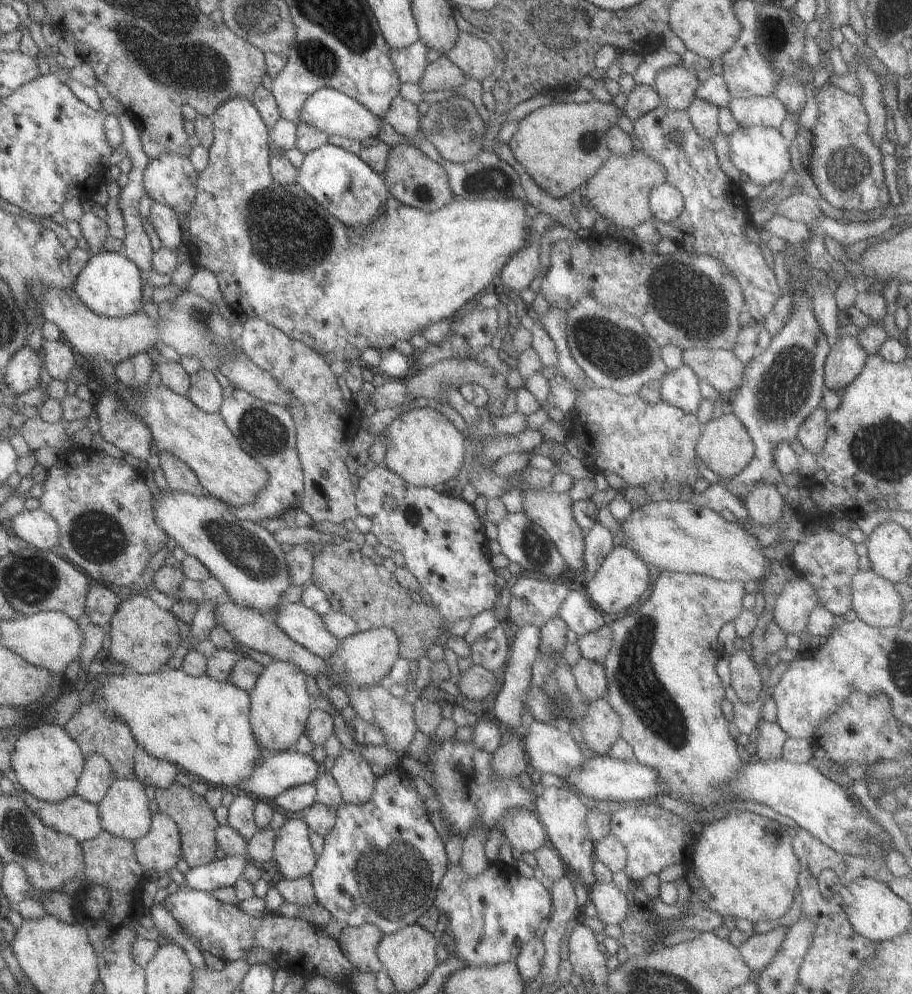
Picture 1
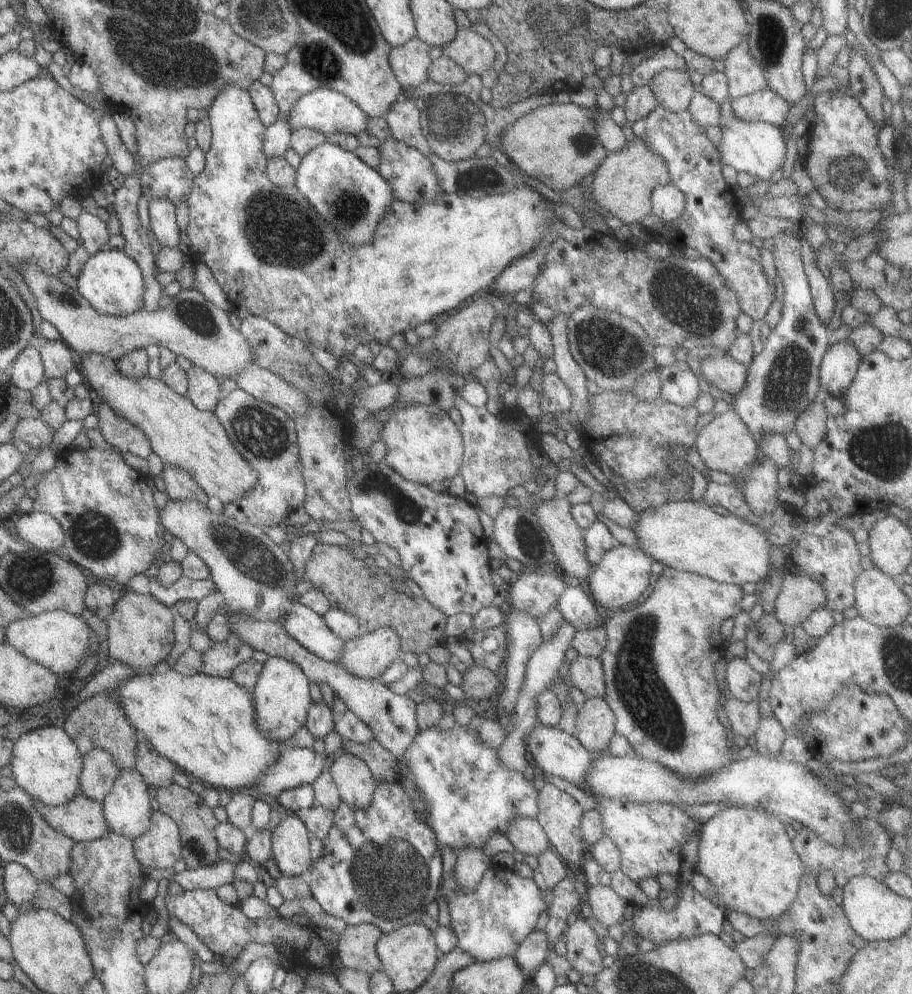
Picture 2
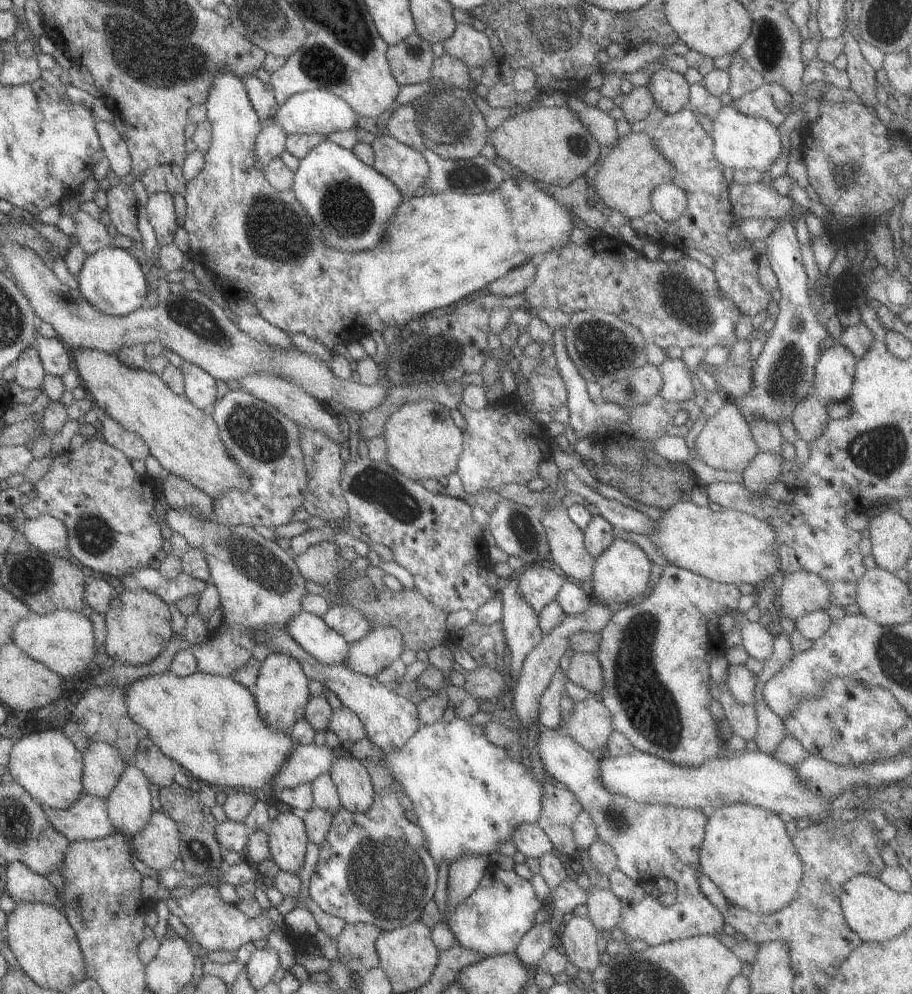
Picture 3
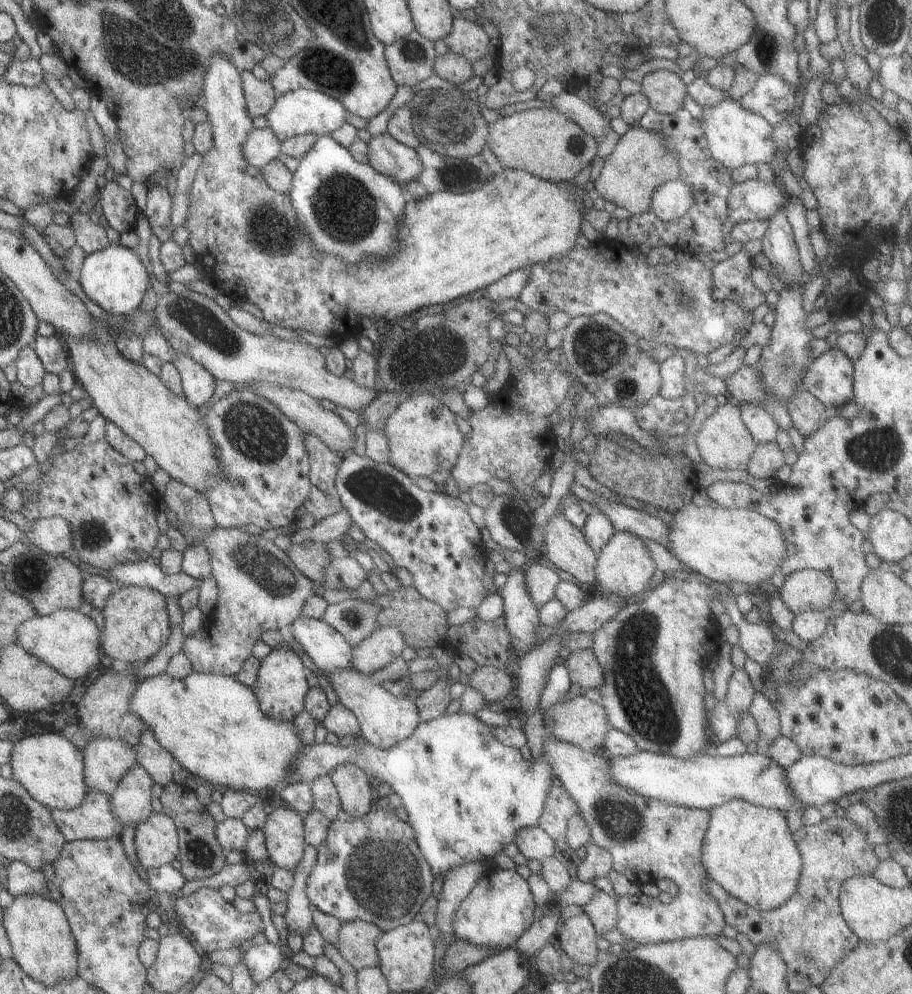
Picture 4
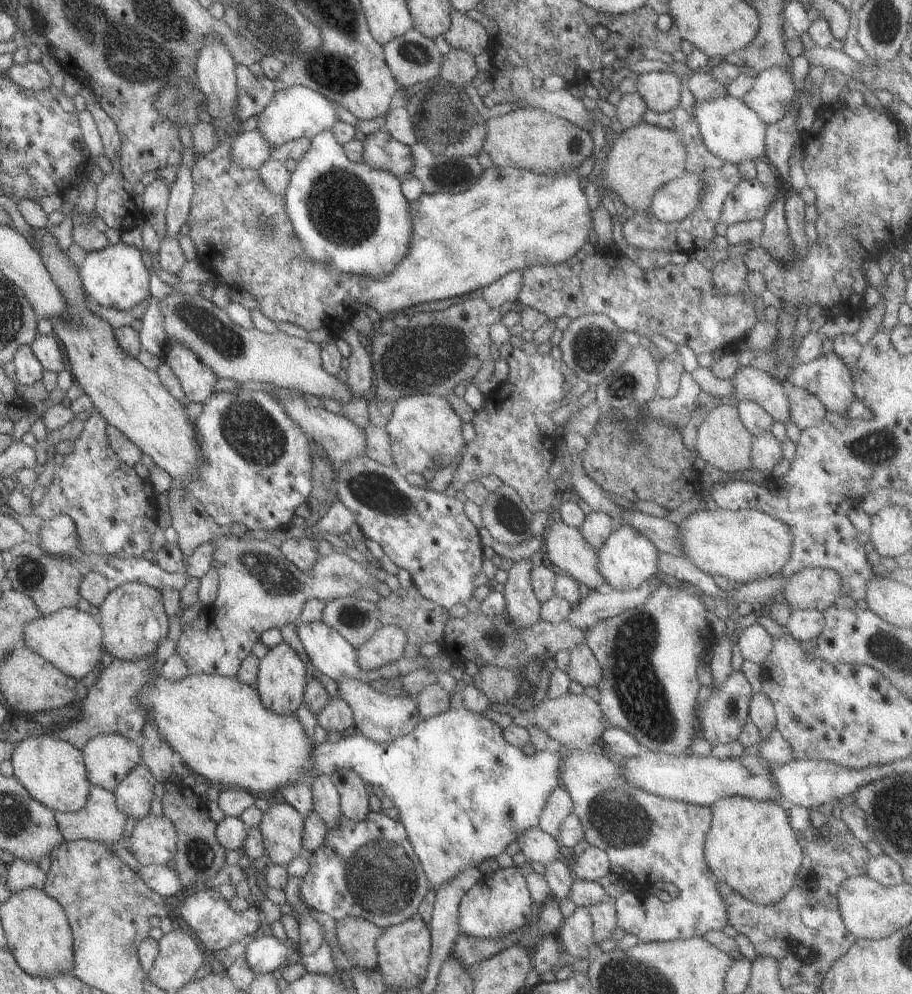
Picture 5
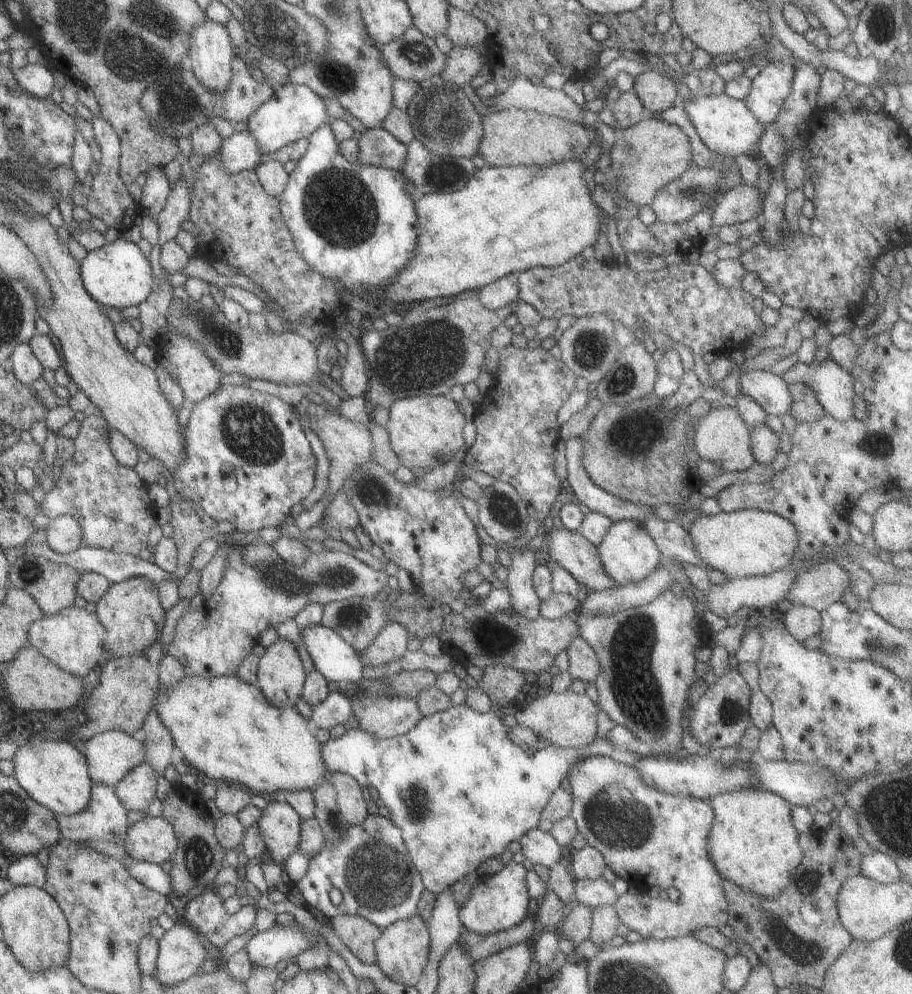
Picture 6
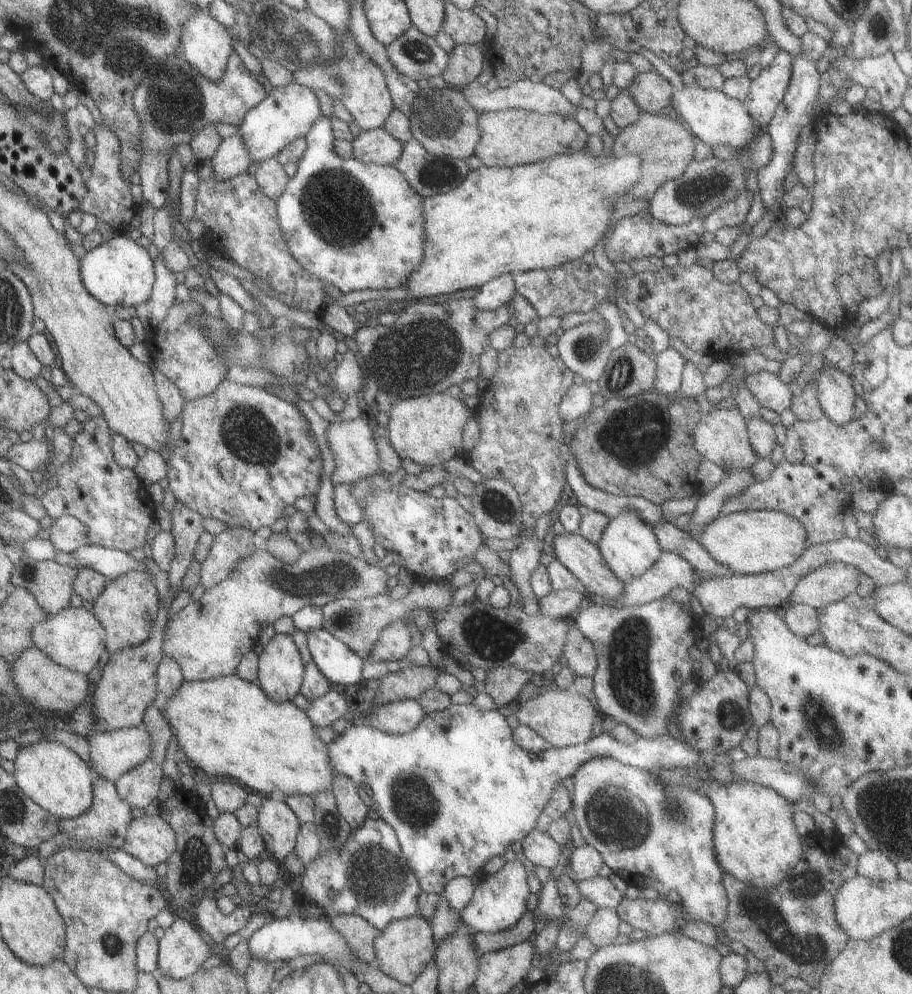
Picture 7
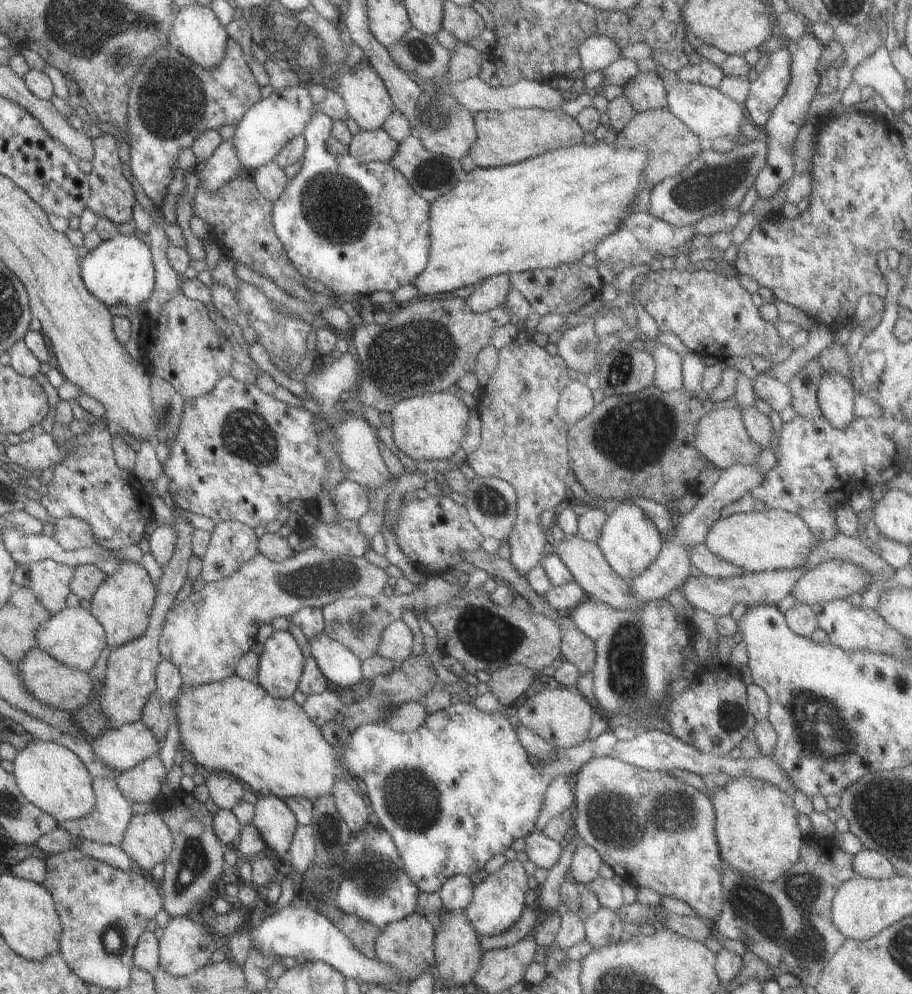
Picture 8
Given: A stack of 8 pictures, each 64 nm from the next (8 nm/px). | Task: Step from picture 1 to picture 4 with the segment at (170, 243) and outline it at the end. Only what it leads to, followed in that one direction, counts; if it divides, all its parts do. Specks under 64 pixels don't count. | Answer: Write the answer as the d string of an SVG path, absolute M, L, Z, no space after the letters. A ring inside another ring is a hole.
M152 184L148 188L146 207L143 213L148 219L152 233L162 243L172 239L174 230L170 220L172 203L173 198L166 187Z

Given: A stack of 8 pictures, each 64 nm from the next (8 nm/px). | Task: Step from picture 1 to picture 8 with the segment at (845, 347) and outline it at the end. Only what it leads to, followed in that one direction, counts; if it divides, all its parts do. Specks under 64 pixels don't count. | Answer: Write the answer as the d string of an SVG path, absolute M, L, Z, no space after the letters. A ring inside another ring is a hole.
M823 371L817 388L817 401L822 416L832 426L843 429L854 420L855 395L851 379L837 372Z

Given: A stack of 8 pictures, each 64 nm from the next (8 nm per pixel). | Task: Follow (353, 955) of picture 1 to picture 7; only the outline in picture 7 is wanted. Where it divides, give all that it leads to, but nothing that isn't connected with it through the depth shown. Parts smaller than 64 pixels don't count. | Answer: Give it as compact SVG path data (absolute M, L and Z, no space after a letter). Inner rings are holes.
M336 915L330 918L332 928L342 935L355 958L361 962L376 962L374 939L380 931L359 915Z

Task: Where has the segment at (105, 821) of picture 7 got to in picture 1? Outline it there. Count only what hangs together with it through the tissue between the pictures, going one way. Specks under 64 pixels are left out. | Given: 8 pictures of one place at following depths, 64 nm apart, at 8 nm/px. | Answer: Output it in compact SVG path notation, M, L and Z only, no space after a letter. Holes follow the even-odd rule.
M16 787L12 794L18 795L48 828L75 838L79 843L98 836L103 830L97 804L86 802L74 794L62 802L51 803L34 798Z

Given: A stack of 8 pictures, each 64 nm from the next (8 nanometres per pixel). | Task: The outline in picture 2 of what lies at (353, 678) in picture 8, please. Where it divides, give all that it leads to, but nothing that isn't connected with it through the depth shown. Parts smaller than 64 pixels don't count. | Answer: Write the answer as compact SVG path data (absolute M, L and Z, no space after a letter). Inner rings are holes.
M298 600L290 606L280 622L284 630L312 654L328 662L335 662L340 656L345 641L326 626L323 616L306 608Z

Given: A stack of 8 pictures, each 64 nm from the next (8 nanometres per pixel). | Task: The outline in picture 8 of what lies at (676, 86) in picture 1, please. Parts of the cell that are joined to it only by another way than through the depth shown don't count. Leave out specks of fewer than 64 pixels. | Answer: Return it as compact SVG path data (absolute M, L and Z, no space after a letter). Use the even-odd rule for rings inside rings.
M640 71L623 86L623 93L637 113L667 108L667 91L662 79L654 71Z

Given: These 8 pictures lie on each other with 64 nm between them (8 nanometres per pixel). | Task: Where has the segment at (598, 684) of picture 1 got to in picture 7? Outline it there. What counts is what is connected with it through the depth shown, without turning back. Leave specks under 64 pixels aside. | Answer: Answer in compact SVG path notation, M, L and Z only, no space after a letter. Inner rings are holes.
M568 616L570 630L564 645L564 658L576 676L592 677L597 669L597 652L594 645L578 630L572 616Z

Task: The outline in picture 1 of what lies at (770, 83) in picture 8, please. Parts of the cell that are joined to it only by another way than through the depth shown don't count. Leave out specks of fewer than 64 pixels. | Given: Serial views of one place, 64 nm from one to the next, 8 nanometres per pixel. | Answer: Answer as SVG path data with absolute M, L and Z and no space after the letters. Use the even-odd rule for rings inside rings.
M774 95L731 98L727 107L743 127L760 125L778 129L788 114L784 104Z

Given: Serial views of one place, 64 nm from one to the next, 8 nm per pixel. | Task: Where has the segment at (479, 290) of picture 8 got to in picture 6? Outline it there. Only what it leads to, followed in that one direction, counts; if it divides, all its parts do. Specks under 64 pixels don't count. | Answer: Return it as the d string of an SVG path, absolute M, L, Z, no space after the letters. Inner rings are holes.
M517 273L504 275L502 278L487 284L480 289L480 294L478 293L476 297L490 310L513 303L519 298Z

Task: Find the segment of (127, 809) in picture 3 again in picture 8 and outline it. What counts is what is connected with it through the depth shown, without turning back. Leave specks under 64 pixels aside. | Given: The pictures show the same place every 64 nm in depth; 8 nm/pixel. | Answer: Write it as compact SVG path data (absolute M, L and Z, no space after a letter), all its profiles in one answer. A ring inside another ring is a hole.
M159 753L153 754L115 778L118 790L133 804L157 803L160 786L166 779L166 767Z

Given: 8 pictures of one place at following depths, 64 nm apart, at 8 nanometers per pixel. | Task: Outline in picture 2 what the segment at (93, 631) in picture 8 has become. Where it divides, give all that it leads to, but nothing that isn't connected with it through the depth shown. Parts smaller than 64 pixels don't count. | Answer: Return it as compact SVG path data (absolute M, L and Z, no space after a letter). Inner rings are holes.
M58 609L30 615L6 625L4 643L58 675L80 668L86 658L83 654L89 645L90 631L81 615L76 616Z

